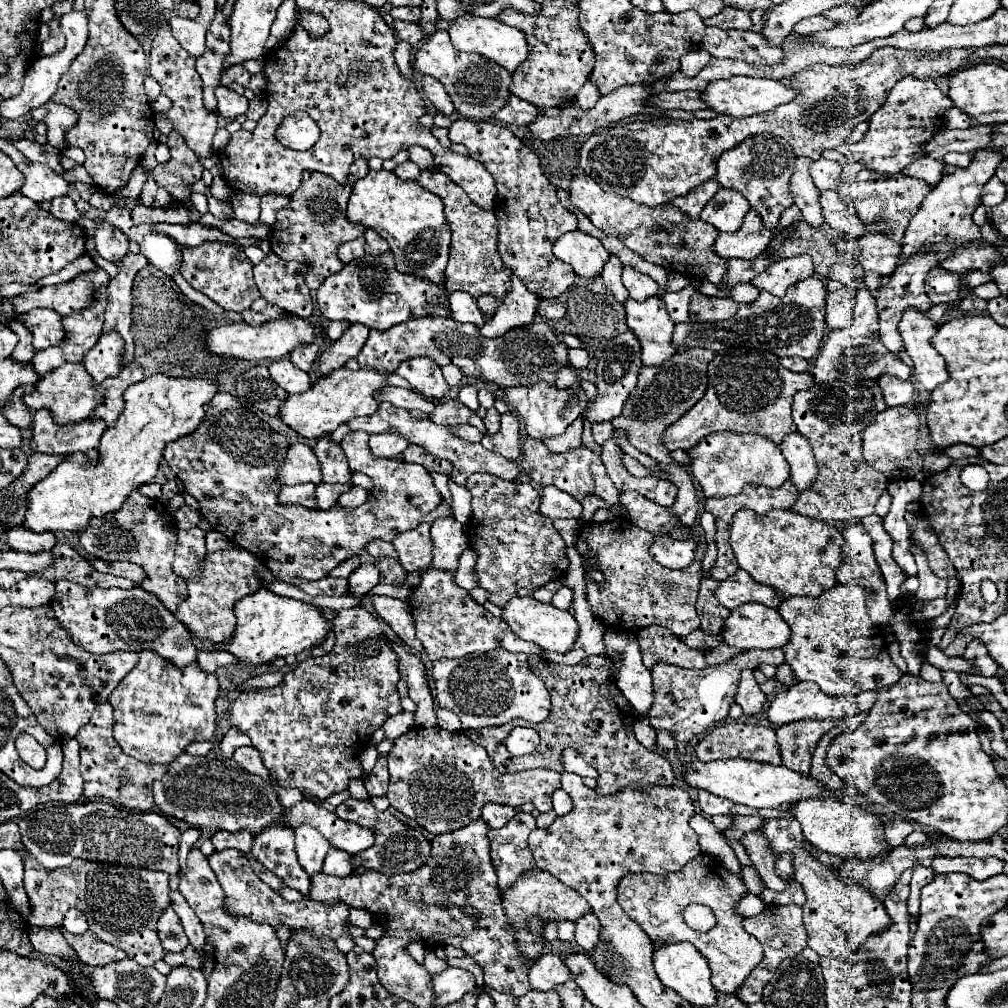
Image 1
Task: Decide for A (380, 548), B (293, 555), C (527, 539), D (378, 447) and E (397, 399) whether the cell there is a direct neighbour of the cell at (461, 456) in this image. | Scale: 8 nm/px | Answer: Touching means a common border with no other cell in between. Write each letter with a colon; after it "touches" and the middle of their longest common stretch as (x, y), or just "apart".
A: apart
B: touches (360, 430)
C: touches (490, 474)
D: touches (393, 432)
E: touches (394, 405)

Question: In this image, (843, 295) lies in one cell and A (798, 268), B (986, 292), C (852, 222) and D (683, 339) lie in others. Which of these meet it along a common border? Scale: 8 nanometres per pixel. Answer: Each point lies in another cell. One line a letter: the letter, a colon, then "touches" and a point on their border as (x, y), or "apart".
A: apart
B: apart
C: apart
D: touches (825, 312)

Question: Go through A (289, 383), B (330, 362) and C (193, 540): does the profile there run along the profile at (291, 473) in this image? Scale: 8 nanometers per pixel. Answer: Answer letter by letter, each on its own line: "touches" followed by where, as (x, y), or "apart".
A: apart
B: apart
C: apart

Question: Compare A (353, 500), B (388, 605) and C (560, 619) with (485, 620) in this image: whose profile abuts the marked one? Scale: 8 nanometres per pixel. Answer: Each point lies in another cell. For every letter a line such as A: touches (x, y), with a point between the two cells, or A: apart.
A: apart
B: touches (414, 628)
C: touches (520, 637)

